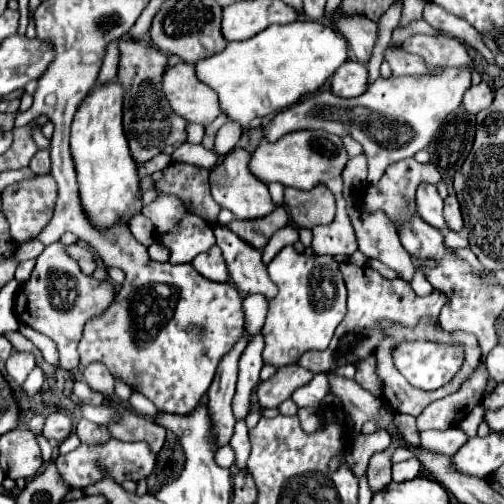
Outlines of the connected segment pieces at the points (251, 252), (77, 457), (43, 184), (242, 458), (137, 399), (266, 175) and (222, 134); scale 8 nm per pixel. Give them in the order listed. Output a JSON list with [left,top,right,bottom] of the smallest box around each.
[[214,227,276,301],[56,439,156,489],[2,175,58,243],[230,421,250,469],[129,391,161,418],[250,131,348,196],[214,121,240,155]]

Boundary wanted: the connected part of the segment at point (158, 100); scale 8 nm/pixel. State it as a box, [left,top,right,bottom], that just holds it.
[118,37,186,163]

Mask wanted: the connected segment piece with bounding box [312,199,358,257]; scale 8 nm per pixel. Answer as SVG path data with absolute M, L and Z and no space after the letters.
M338 199L338 211L332 225L312 229L312 249L316 255L346 255L350 257L356 249L356 235L346 215L346 201Z

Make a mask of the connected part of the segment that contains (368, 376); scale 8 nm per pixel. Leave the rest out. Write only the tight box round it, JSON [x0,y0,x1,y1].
[354,355,382,399]

